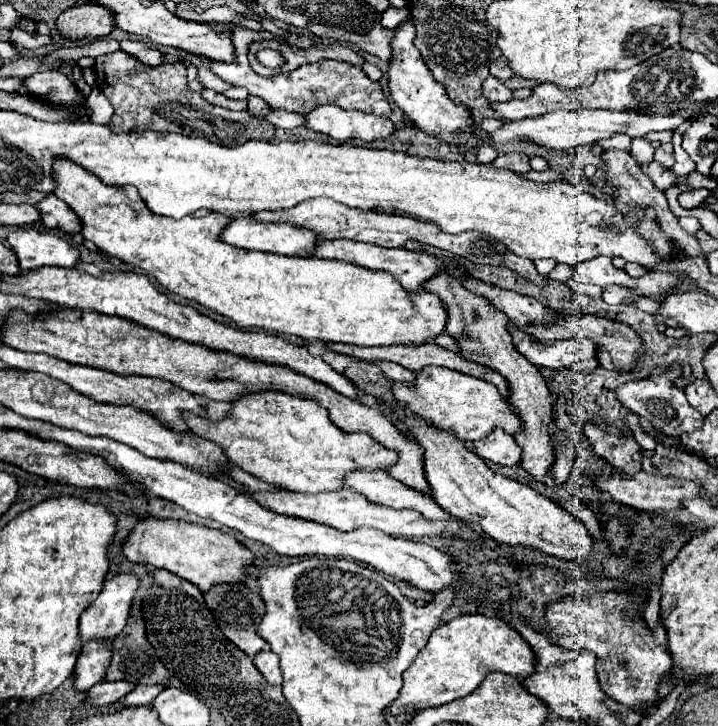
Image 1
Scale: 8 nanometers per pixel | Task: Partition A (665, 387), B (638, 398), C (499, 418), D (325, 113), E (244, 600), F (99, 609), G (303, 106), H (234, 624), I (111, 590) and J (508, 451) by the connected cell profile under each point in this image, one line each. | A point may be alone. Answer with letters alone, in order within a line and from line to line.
A B
C
D
E H
F I
G
J

